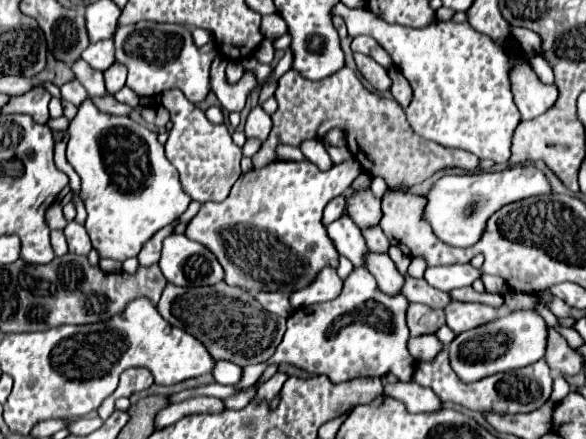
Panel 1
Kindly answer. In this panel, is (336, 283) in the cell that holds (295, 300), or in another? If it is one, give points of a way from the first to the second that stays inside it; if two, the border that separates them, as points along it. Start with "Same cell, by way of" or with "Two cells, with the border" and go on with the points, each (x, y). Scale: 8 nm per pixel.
Same cell, by way of (321, 286)

